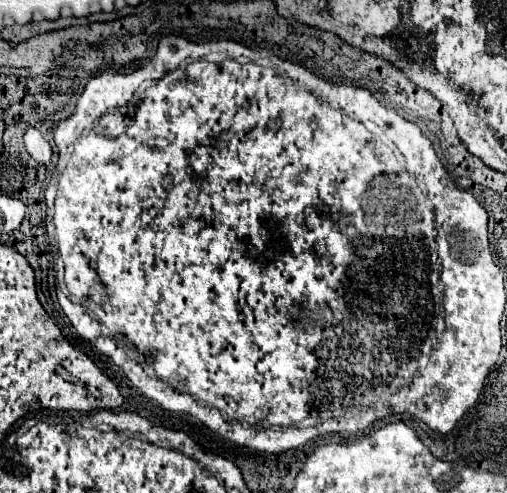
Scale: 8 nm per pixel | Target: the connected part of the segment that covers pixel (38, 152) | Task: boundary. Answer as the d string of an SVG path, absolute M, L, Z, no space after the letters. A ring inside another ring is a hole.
M30 126L26 132L24 132L24 144L26 144L26 150L32 158L36 158L38 162L42 164L48 164L50 158L52 158L52 148L50 144L44 140L44 136L40 134L38 128Z

